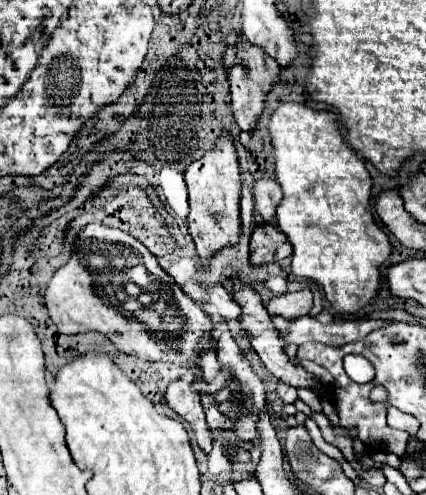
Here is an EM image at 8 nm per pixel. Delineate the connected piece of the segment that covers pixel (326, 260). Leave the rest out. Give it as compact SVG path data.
M282 103L268 123L270 143L274 149L276 181L284 195L276 207L276 225L294 247L292 273L322 285L326 299L338 313L360 311L378 291L378 267L390 255L388 235L378 229L370 211L372 181L356 151L340 135L336 115L332 111L314 111L302 103Z

